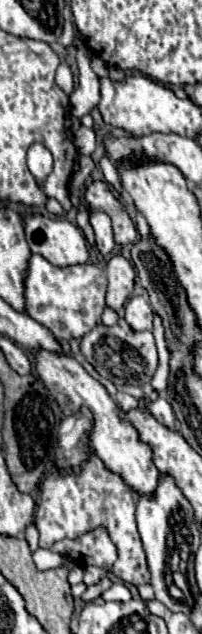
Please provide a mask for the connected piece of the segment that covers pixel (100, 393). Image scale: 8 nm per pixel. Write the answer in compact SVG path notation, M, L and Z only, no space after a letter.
M38 349L34 361L38 377L48 387L48 391L52 393L64 415L78 413L80 407L92 411L94 425L90 429L90 445L94 447L96 455L106 463L106 467L118 473L134 493L152 493L158 483L158 469L154 467L150 447L146 447L146 443L138 439L138 431L134 431L134 427L126 423L122 409L114 403L110 393L92 375L88 375L86 369L68 353Z

